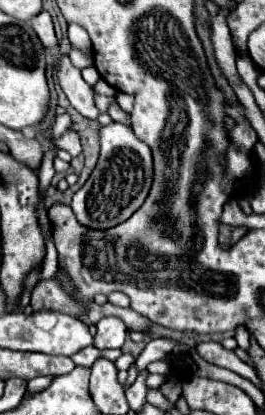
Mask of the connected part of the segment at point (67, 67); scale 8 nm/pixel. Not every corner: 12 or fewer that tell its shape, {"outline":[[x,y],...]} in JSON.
{"outline":[[61,57],[59,85],[71,105],[97,119],[93,89],[69,57]]}

